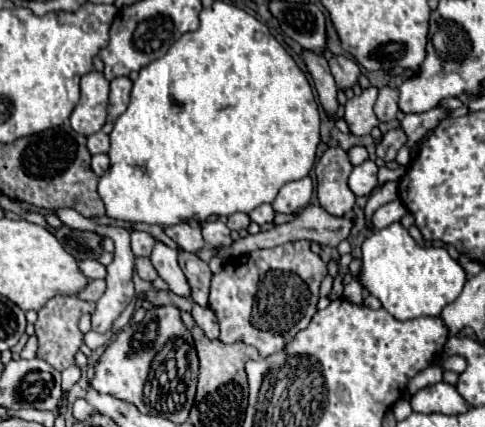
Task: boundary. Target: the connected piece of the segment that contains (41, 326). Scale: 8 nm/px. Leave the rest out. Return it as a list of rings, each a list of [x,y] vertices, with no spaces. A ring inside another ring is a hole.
[[[54,297],[50,299],[40,311],[38,311],[38,321],[34,323],[36,327],[36,337],[40,343],[38,357],[44,359],[48,365],[52,365],[56,371],[64,371],[70,365],[74,365],[74,355],[78,353],[84,335],[78,329],[78,319],[84,313],[92,313],[96,303],[84,301],[80,297]]]

